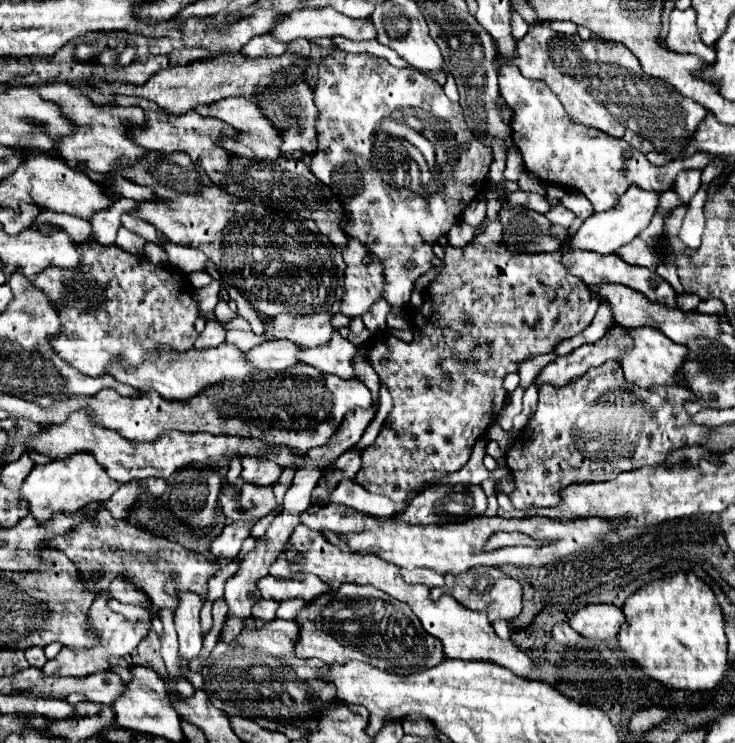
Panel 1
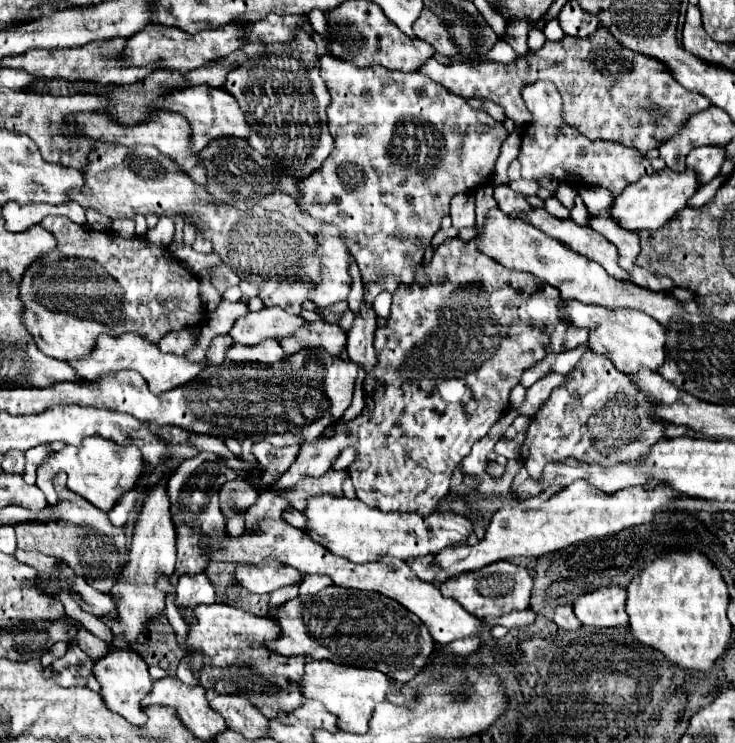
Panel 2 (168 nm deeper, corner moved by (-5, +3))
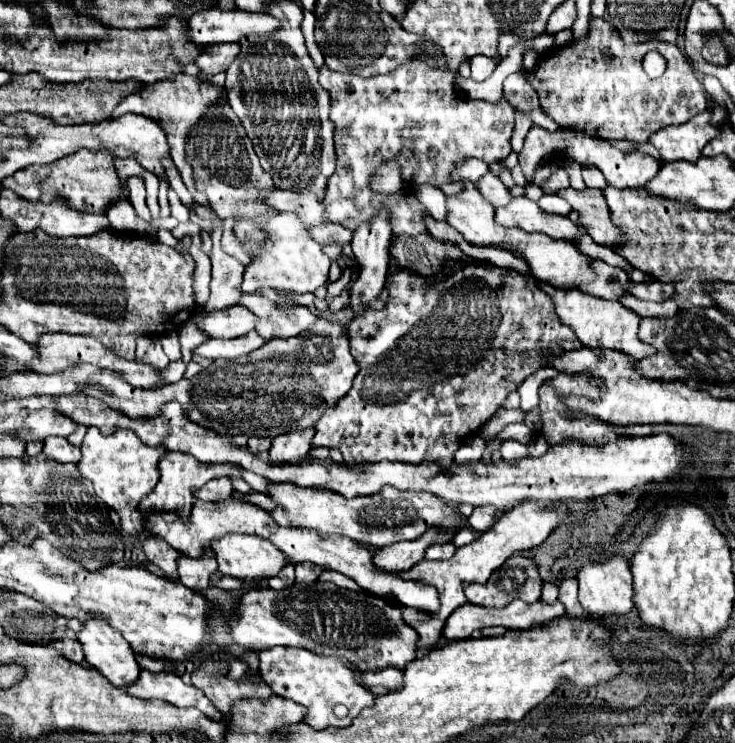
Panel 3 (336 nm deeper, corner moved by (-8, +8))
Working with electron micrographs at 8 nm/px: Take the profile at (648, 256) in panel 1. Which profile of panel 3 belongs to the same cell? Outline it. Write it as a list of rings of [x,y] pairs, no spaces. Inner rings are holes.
[[[570,187],[564,191],[558,191],[558,195],[564,197],[572,205],[572,209],[578,211],[578,215],[580,215],[578,221],[584,225],[586,233],[598,245],[606,245],[614,251],[618,249],[618,241],[622,241],[626,235],[620,227],[616,227],[612,223],[610,209],[608,209],[608,203],[606,203],[606,197],[602,191],[598,191],[598,189],[574,191]]]

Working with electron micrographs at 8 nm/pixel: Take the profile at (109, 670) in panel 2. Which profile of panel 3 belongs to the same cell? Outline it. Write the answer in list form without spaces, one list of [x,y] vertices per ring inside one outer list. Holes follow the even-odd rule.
[[[86,621],[78,641],[84,647],[86,661],[100,671],[114,687],[126,689],[140,677],[136,653],[116,629],[104,621]]]

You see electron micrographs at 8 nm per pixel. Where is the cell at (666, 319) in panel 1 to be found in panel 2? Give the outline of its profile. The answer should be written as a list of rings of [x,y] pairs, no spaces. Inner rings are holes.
[[[491,208],[487,212],[483,234],[477,234],[475,238],[477,238],[479,250],[483,254],[487,254],[489,258],[493,258],[495,262],[499,262],[501,266],[505,266],[509,270],[529,272],[529,274],[541,278],[549,286],[557,288],[561,292],[563,300],[579,300],[585,304],[597,304],[597,306],[605,306],[611,310],[617,310],[617,308],[641,310],[641,312],[649,314],[653,320],[657,320],[661,326],[667,326],[669,318],[683,312],[681,302],[675,300],[673,296],[665,296],[663,292],[653,292],[653,290],[635,286],[629,280],[615,280],[597,262],[591,262],[585,256],[575,254],[573,250],[569,250],[561,242],[549,238],[547,234],[543,234],[535,226],[531,226],[529,222],[525,222],[521,218],[509,218],[499,208]]]

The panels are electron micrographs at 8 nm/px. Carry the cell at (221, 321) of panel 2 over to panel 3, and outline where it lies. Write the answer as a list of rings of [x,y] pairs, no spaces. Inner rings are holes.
[[[244,293],[238,305],[246,307],[256,317],[260,317],[258,331],[266,339],[290,339],[316,323],[316,315],[310,313],[306,307],[294,307],[282,311],[270,297],[262,297],[260,293],[252,295]]]

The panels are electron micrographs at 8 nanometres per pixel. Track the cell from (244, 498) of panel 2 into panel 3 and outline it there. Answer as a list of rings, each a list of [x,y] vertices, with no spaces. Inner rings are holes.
[[[218,477],[208,481],[208,485],[204,485],[202,489],[196,491],[198,499],[204,501],[222,501],[222,499],[230,499],[234,497],[234,485],[230,477]]]

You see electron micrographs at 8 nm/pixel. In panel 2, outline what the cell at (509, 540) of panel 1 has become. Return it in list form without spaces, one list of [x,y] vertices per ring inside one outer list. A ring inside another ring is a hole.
[[[577,480],[571,486],[563,488],[561,492],[553,494],[541,508],[527,508],[509,498],[491,518],[491,524],[483,536],[483,540],[475,546],[455,546],[453,550],[443,550],[435,556],[433,564],[441,570],[435,576],[435,584],[441,584],[457,574],[475,572],[483,566],[489,566],[499,560],[511,560],[517,556],[543,556],[575,542],[591,540],[591,538],[605,538],[619,530],[645,524],[653,520],[653,512],[667,502],[683,498],[669,486],[657,486],[653,490],[645,490],[641,486],[627,488],[617,494],[603,494],[601,490],[593,488],[585,480]]]

